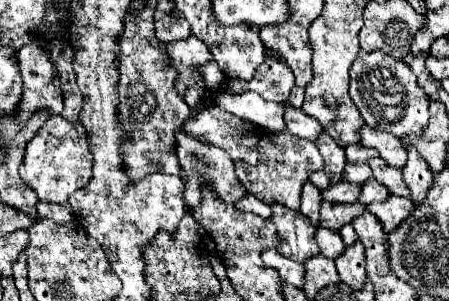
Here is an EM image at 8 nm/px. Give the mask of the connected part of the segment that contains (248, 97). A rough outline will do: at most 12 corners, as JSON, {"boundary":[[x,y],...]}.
{"boundary":[[303,89],[285,103],[253,91],[207,91],[201,109],[217,105],[267,131],[285,131],[287,107],[301,107]]}

